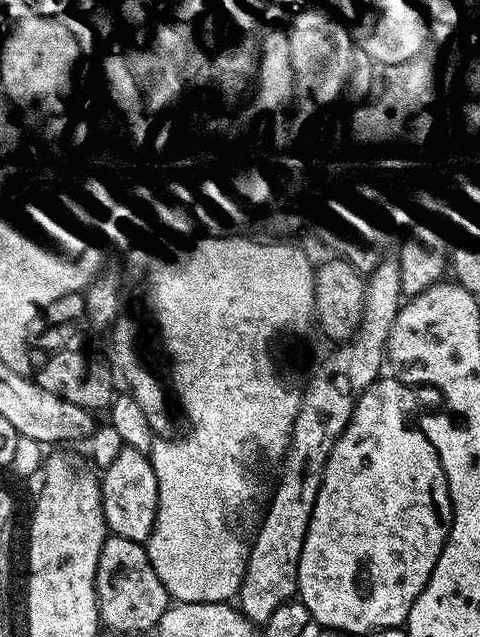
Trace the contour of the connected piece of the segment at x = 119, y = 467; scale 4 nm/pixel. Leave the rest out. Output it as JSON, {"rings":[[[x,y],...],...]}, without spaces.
{"rings":[[[125,446],[114,464],[102,471],[100,495],[109,531],[118,536],[126,536],[126,540],[147,543],[156,523],[158,508],[158,480],[154,476],[151,457]]]}

